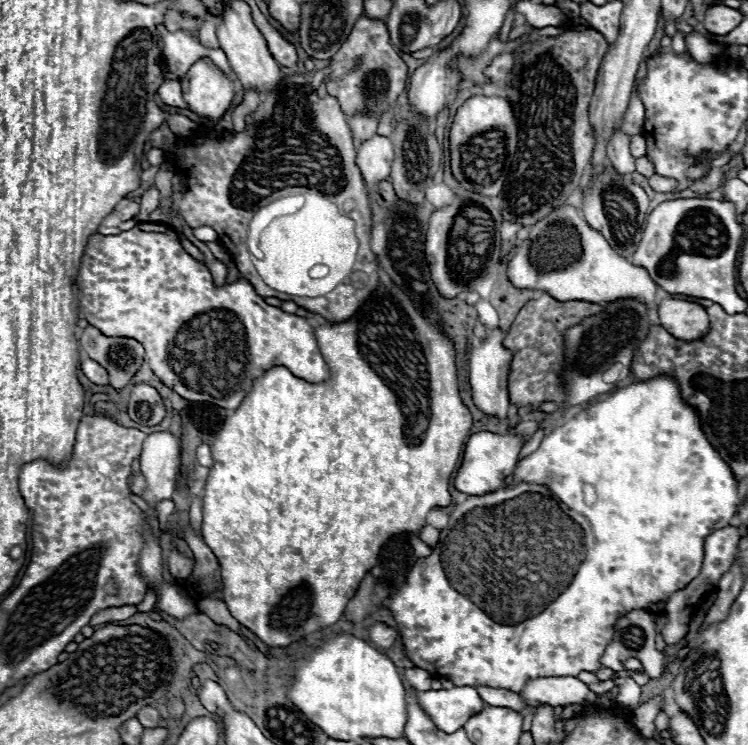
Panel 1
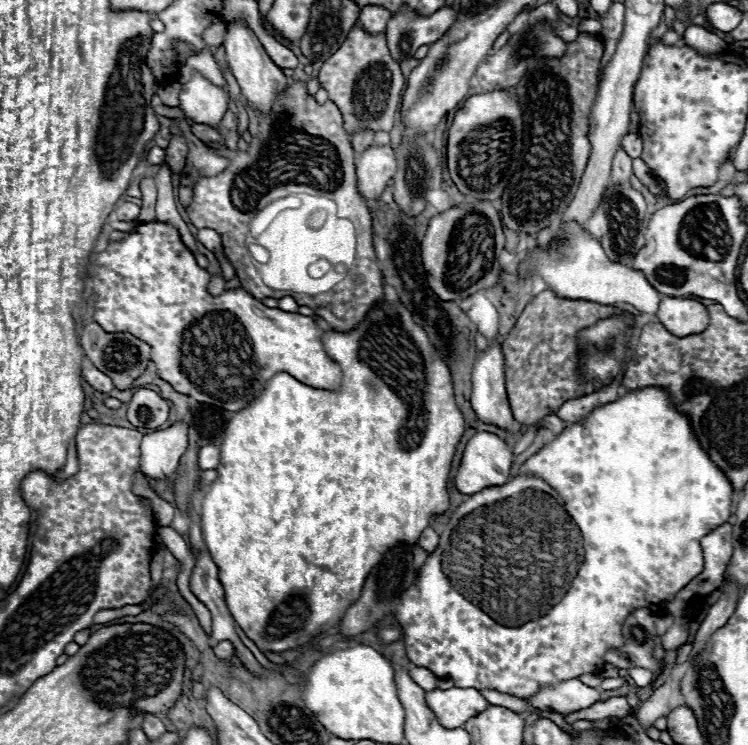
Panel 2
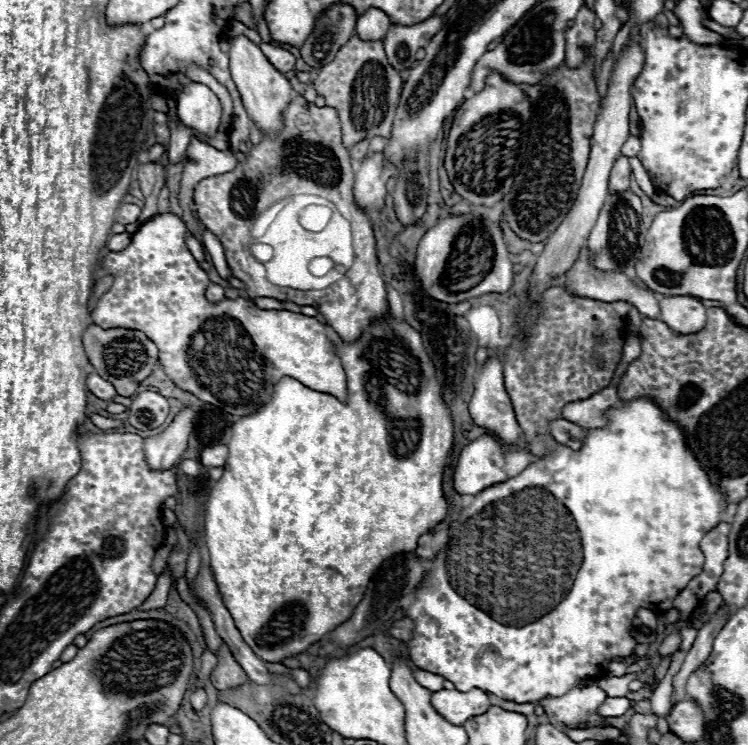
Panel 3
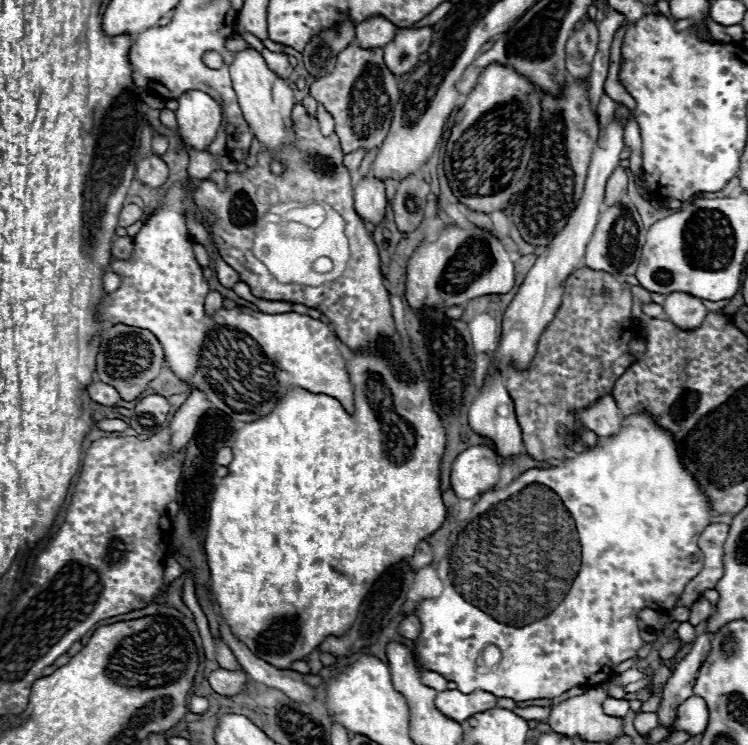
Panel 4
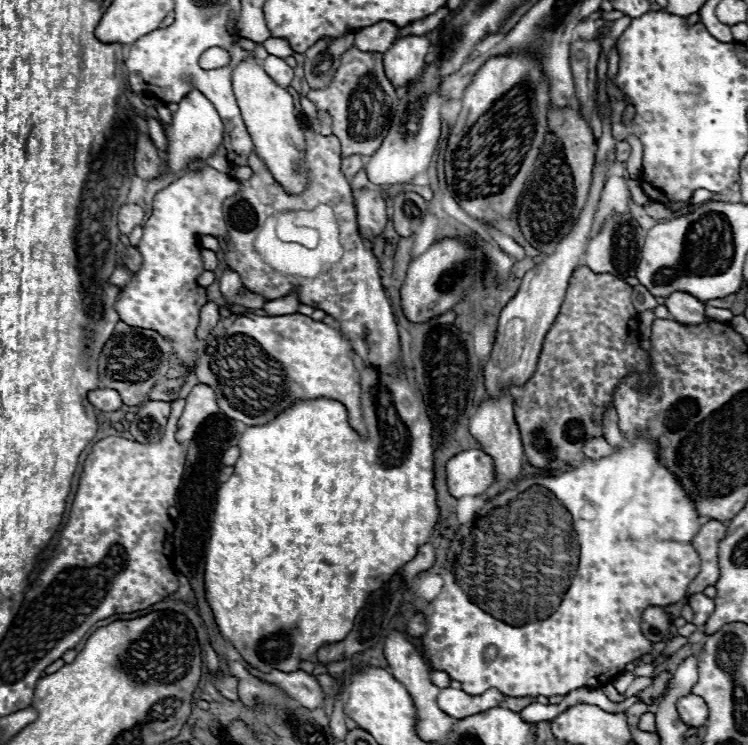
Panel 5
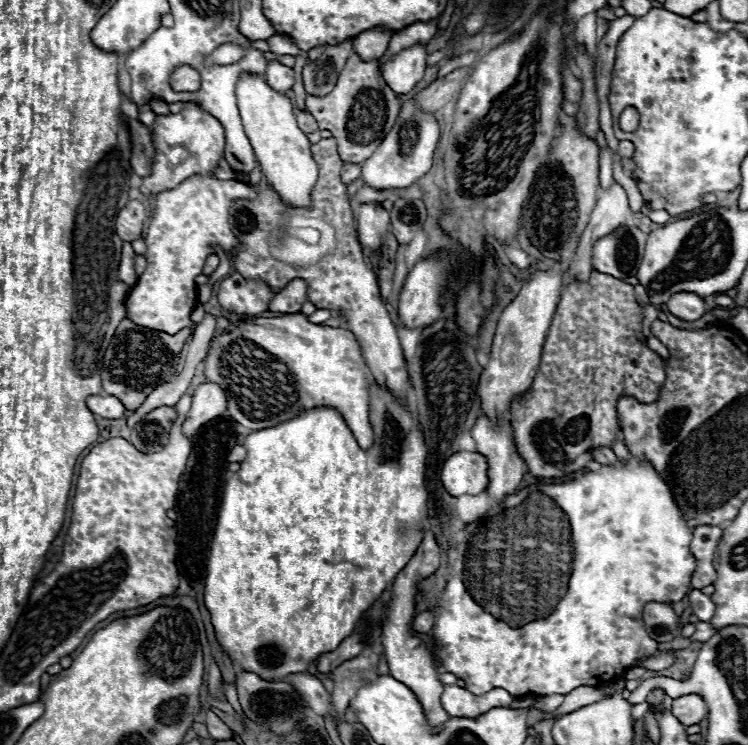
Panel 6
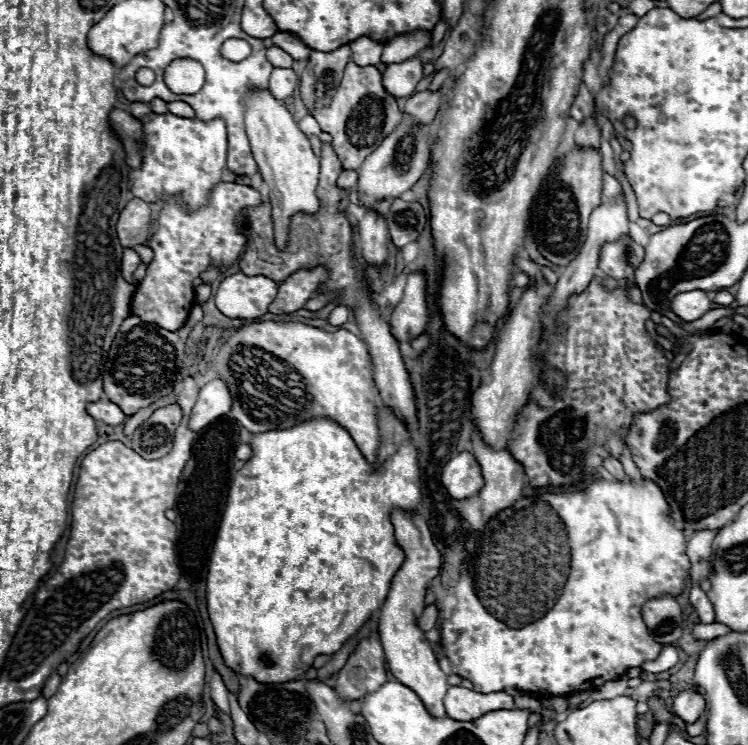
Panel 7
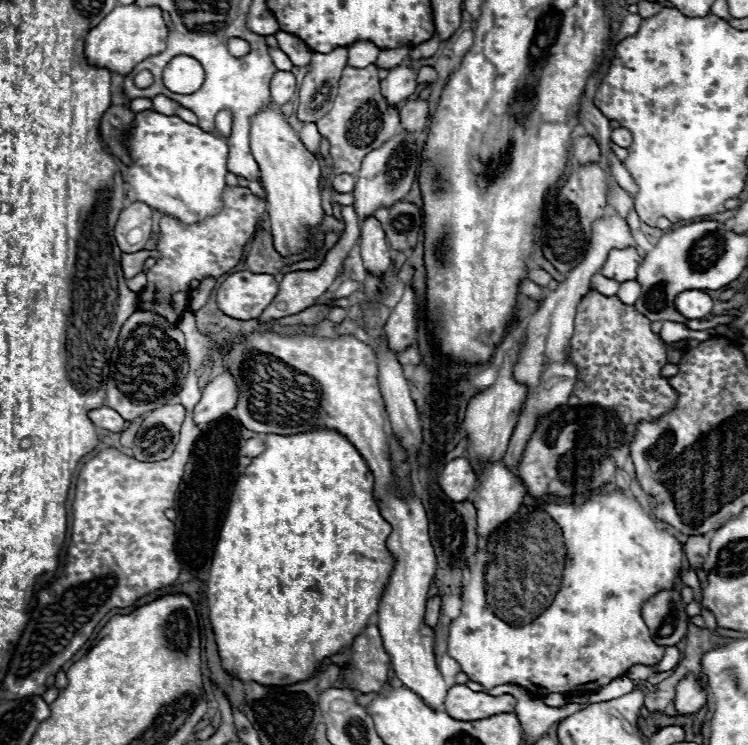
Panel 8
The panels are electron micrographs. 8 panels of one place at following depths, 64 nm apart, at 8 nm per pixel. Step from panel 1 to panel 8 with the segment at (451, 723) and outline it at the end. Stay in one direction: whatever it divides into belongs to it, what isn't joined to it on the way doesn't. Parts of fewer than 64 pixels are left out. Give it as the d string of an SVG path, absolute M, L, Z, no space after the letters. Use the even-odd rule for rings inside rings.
M456 684L446 694L446 712L456 720L480 720L480 716L496 716L496 712L514 712L516 698L510 694L488 696L472 692L464 684Z

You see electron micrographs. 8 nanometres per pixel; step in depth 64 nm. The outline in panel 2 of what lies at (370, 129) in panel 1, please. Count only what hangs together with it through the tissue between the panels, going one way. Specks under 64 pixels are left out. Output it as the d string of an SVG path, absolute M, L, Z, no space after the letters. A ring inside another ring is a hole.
M364 130L360 134L354 134L352 136L352 148L354 148L354 152L356 154L364 152L364 148L370 148L372 146L372 140L374 140L374 132L370 132L370 130Z

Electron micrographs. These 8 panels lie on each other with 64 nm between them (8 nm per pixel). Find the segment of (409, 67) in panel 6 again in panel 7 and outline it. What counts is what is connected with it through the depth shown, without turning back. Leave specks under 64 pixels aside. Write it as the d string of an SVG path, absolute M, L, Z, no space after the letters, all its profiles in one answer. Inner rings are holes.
M414 56L402 64L388 64L384 72L384 88L394 98L408 98L422 80L422 62Z

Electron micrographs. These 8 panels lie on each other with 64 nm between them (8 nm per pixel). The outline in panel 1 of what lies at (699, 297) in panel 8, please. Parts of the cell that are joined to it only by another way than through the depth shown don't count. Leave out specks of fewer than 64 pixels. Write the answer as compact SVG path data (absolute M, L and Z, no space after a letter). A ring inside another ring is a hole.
M664 298L658 304L658 316L660 324L678 340L698 340L710 330L706 308L696 302Z

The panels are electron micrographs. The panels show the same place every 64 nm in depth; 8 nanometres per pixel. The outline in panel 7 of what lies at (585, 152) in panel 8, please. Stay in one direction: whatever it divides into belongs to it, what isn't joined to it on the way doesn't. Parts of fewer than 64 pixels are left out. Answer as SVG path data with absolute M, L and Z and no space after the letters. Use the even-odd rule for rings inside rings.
M588 118L580 128L576 130L576 146L584 150L600 150L600 126L594 118Z

